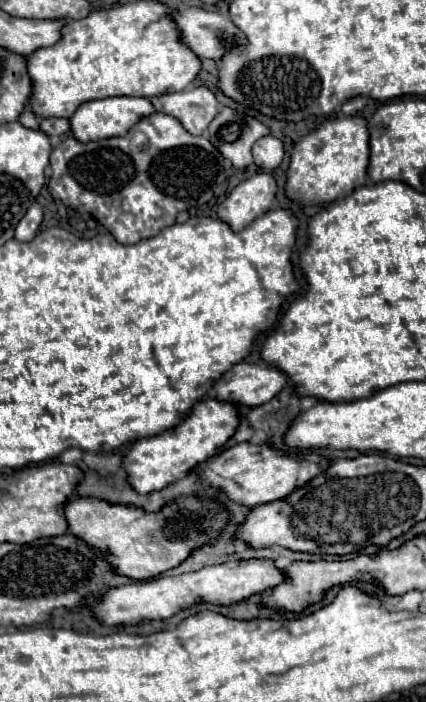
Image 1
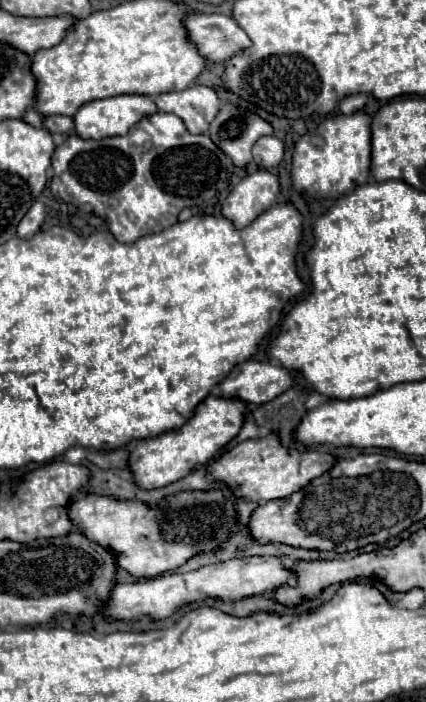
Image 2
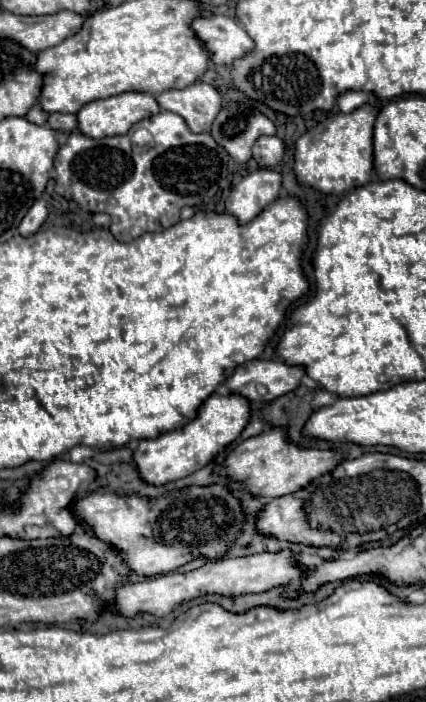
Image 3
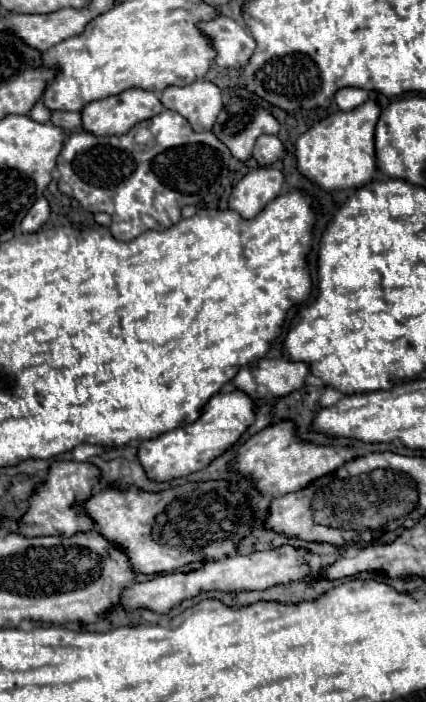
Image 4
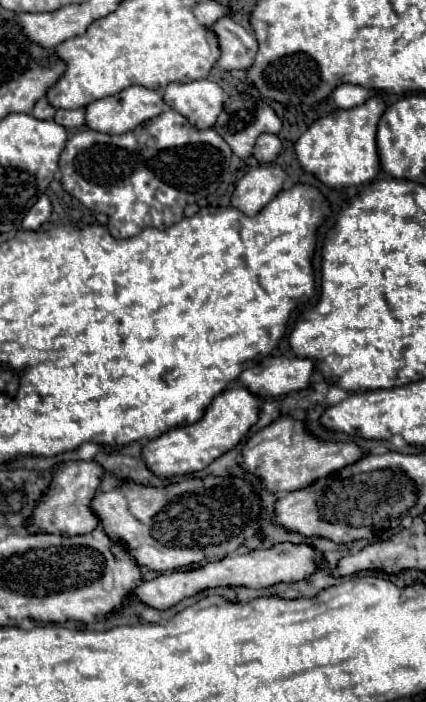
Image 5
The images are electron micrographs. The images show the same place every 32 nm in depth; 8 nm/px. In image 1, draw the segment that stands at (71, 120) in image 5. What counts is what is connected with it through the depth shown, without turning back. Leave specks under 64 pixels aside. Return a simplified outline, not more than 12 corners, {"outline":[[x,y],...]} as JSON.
{"outline":[[42,118],[40,130],[48,136],[70,132],[68,118]]}

